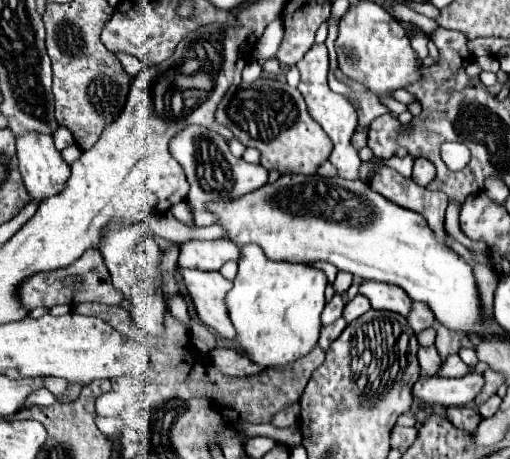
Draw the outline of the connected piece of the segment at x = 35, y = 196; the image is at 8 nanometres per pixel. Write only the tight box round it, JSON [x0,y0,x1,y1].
[16,134,70,202]

